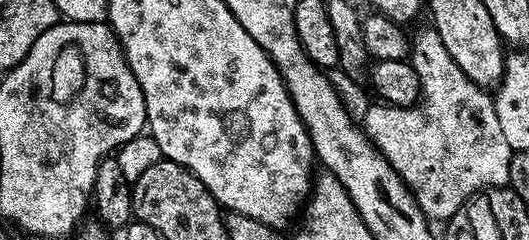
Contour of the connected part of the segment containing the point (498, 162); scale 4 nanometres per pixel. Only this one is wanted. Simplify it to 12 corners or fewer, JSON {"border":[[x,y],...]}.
{"border":[[432,26],[409,61],[421,104],[361,126],[425,216],[508,185],[494,97]]}

